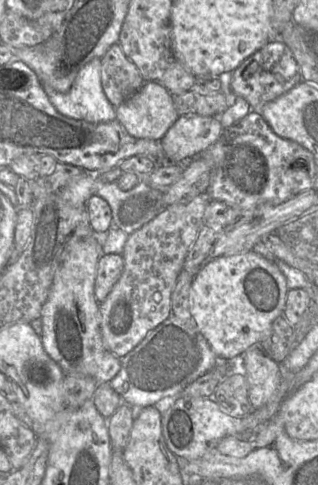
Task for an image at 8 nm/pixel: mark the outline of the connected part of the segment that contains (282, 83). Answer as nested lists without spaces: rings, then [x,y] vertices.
[[[273,39],[233,71],[230,88],[235,96],[242,97],[249,103],[251,110],[260,114],[264,105],[284,95],[302,81],[299,66],[289,47],[281,39]]]

